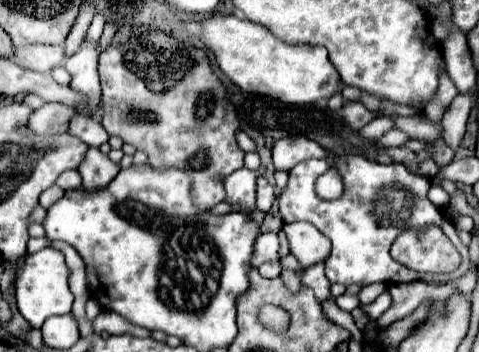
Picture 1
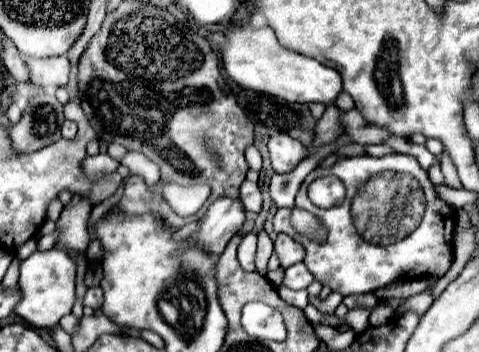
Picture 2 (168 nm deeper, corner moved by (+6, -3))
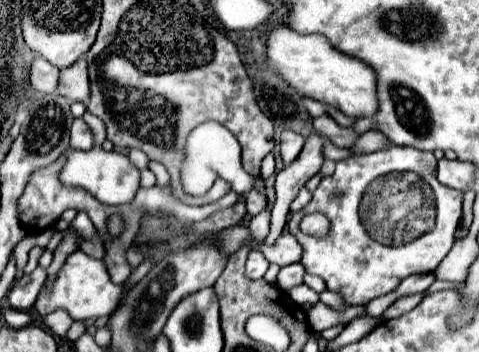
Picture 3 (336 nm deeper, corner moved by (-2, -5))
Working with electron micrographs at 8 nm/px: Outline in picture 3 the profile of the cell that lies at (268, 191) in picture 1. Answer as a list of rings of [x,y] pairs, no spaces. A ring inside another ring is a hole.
[[[252,189],[252,191],[246,195],[246,209],[248,209],[250,215],[258,215],[260,211],[266,209],[266,197],[264,197],[260,191]]]

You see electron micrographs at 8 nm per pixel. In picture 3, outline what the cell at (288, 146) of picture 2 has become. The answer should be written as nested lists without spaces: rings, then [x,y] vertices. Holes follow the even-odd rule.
[[[284,131],[282,137],[280,137],[280,155],[282,155],[284,165],[292,163],[300,155],[302,147],[304,147],[304,137],[302,135],[298,135],[294,131]]]

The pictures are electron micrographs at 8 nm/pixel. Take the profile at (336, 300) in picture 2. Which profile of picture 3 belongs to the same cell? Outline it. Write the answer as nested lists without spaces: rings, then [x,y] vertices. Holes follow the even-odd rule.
[[[300,285],[300,287],[294,287],[290,293],[288,293],[296,303],[309,303],[315,305],[319,301],[319,294],[308,289],[306,285]]]

